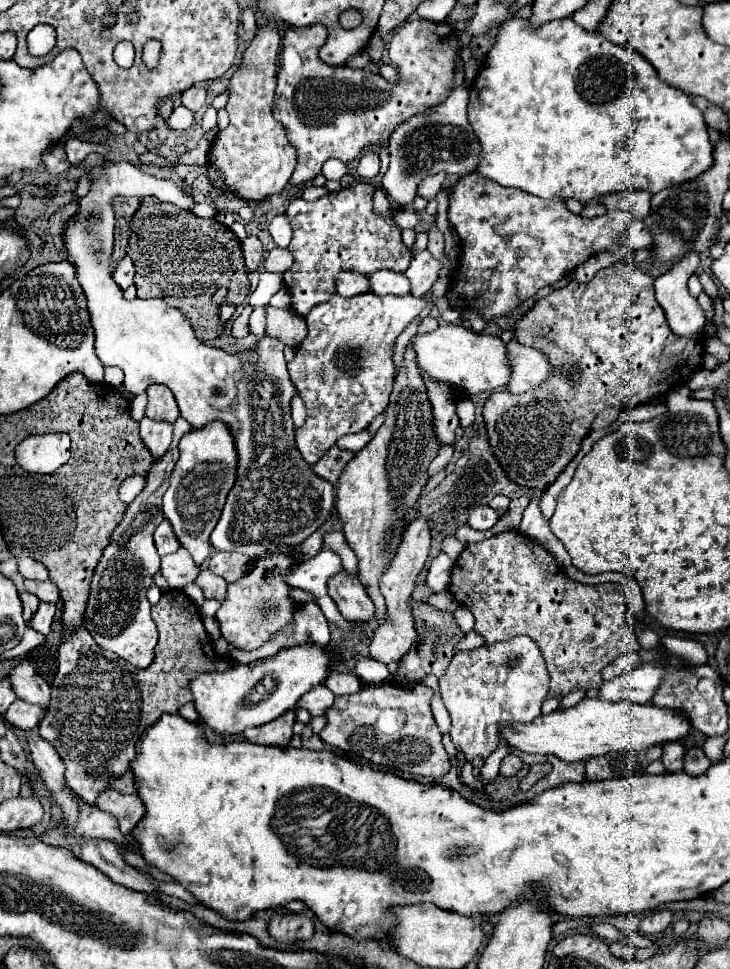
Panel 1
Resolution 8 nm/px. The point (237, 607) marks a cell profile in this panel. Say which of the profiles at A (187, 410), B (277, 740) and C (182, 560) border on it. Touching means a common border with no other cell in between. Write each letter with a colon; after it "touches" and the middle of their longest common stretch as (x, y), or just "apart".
A: touches (271, 547)
B: apart
C: apart

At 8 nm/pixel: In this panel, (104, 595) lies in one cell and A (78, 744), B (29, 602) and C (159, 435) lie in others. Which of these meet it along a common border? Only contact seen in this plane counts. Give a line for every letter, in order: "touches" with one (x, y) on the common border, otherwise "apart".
A: touches (121, 656)
B: apart
C: touches (170, 442)

